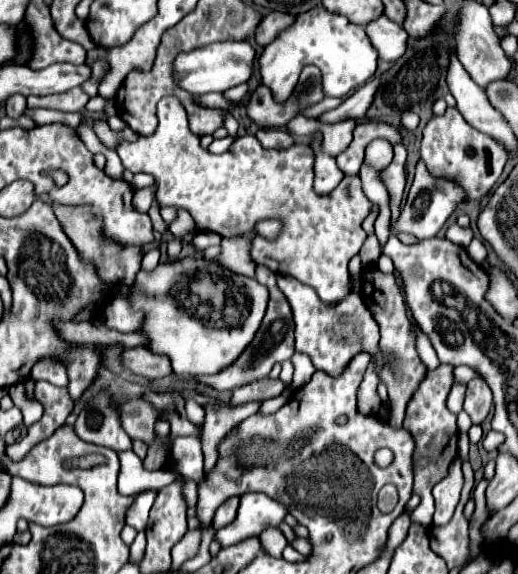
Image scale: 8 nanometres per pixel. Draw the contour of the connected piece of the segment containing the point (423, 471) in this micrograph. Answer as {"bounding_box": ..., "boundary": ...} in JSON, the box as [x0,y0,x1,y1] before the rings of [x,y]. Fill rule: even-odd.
{"bounding_box":[403,365,457,527],"boundary":[[[441,365],[435,371],[427,371],[427,377],[421,381],[419,389],[407,403],[407,413],[403,427],[415,439],[415,493],[421,495],[419,507],[411,513],[411,521],[429,527],[433,519],[433,495],[431,487],[445,477],[449,463],[457,455],[457,415],[447,409],[447,393],[453,385],[453,367]]]}

